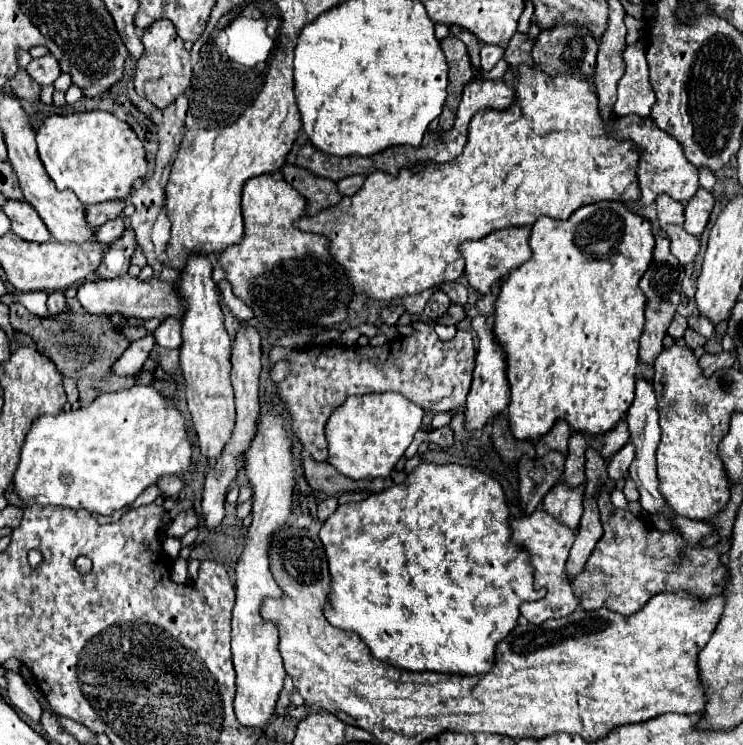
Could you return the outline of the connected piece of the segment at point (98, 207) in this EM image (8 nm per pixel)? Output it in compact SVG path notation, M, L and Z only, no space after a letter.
M109 200L105 204L93 204L87 208L87 222L91 228L99 228L101 224L117 218L123 208L125 208L125 200Z

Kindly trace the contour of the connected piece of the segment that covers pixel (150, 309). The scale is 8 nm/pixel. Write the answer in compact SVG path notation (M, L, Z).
M119 276L113 280L87 280L79 286L77 298L81 306L89 314L121 314L121 316L137 316L141 320L149 318L167 318L175 316L181 318L183 314L183 302L177 298L173 282L161 282L157 278L151 278L147 282L141 282L137 276Z

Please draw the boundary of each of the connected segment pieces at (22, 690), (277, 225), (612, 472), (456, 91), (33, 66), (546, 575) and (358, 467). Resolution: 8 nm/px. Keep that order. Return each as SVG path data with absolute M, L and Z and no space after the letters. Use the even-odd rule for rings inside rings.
M7 670L5 672L5 678L7 678L7 692L9 692L9 700L11 704L21 712L25 714L29 720L33 722L41 722L41 704L37 702L37 698L33 696L33 692L29 690L27 682L23 680L21 674L17 672L11 672Z
M271 174L255 176L243 186L243 222L245 234L237 246L229 246L221 252L217 264L225 270L225 278L233 286L233 294L241 298L261 324L271 324L283 316L283 332L295 332L301 328L331 328L347 318L347 304L351 302L353 288L343 268L331 258L325 236L299 232L293 222L305 214L303 196L285 180L275 180Z
M629 442L629 444L625 444L625 448L621 448L621 450L613 456L613 460L609 460L609 466L607 466L609 478L611 478L611 480L623 478L623 476L627 474L627 470L629 470L631 462L633 462L633 456L635 456L635 448L633 448L633 444Z
M451 26L449 30L451 30L451 36L447 36L441 42L441 50L443 50L447 64L449 64L447 100L445 100L443 112L439 116L439 126L443 130L453 128L455 112L461 102L461 92L463 92L465 84L471 82L473 68L479 70L479 42L475 40L475 36L471 32L465 32L463 28L457 28L457 26ZM469 58L471 58L471 62L469 62ZM471 64L473 64L473 68L471 68Z
M45 54L41 58L35 58L27 64L27 74L41 86L47 86L47 84L53 84L61 70L59 70L59 64L55 60L53 54Z
M541 510L533 512L531 516L525 516L525 518L515 518L515 520L511 520L509 526L511 526L511 542L515 546L527 550L527 554L531 558L535 584L543 584L547 590L545 598L541 598L537 602L521 604L521 616L527 618L531 624L541 624L549 618L563 618L563 616L569 616L571 612L575 612L579 608L579 598L573 594L571 582L567 580L567 574L565 574L569 551L575 540L575 532Z
M397 392L349 396L345 404L331 414L325 426L329 440L329 464L353 480L389 476L397 460L413 442L415 432L421 428L423 416L425 412L421 406L409 402Z

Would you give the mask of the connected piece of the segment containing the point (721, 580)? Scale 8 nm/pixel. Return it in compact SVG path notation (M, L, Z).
M605 490L599 494L597 504L603 536L589 556L583 574L573 580L577 592L581 592L583 610L605 606L629 616L641 610L647 600L659 592L683 590L695 598L711 598L723 592L727 570L719 560L721 554L717 546L699 548L687 544L677 530L659 532L629 510L615 508Z

